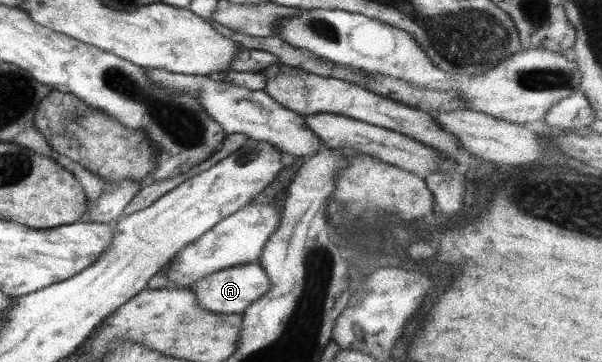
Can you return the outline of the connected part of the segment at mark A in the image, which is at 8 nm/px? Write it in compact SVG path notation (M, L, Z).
M253 262L207 275L193 283L189 290L201 309L206 309L209 313L235 314L241 313L254 299L261 297L268 288L268 281L263 269Z

